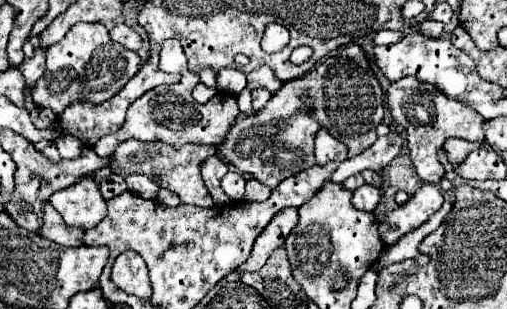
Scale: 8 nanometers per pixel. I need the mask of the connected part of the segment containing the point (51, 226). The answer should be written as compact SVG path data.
M45 201L43 205L43 227L41 227L41 235L59 243L59 245L69 245L69 247L81 247L85 245L83 243L83 235L85 235L82 229L67 229L63 227L63 221L59 217L59 213L49 205L49 201Z

